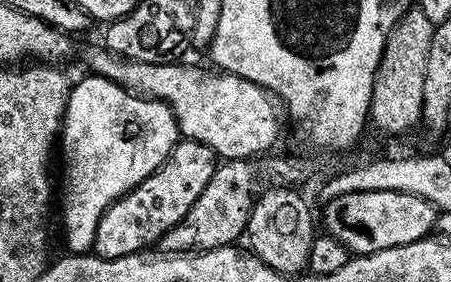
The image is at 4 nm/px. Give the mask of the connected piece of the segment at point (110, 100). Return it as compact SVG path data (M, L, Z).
M92 73L86 79L81 79L78 83L72 84L69 97L65 101L65 114L61 120L61 130L59 132L59 151L65 154L65 196L61 199L61 219L65 222L65 243L70 252L85 253L90 250L95 241L95 229L99 217L103 217L103 213L112 205L116 199L120 199L122 195L129 194L140 185L147 177L151 177L169 158L169 154L173 152L173 148L179 142L179 132L177 130L177 119L173 115L173 110L161 102L160 99L150 99L142 97L136 93L130 93L124 87L120 87L118 83L112 83L110 79L105 78L100 73Z

